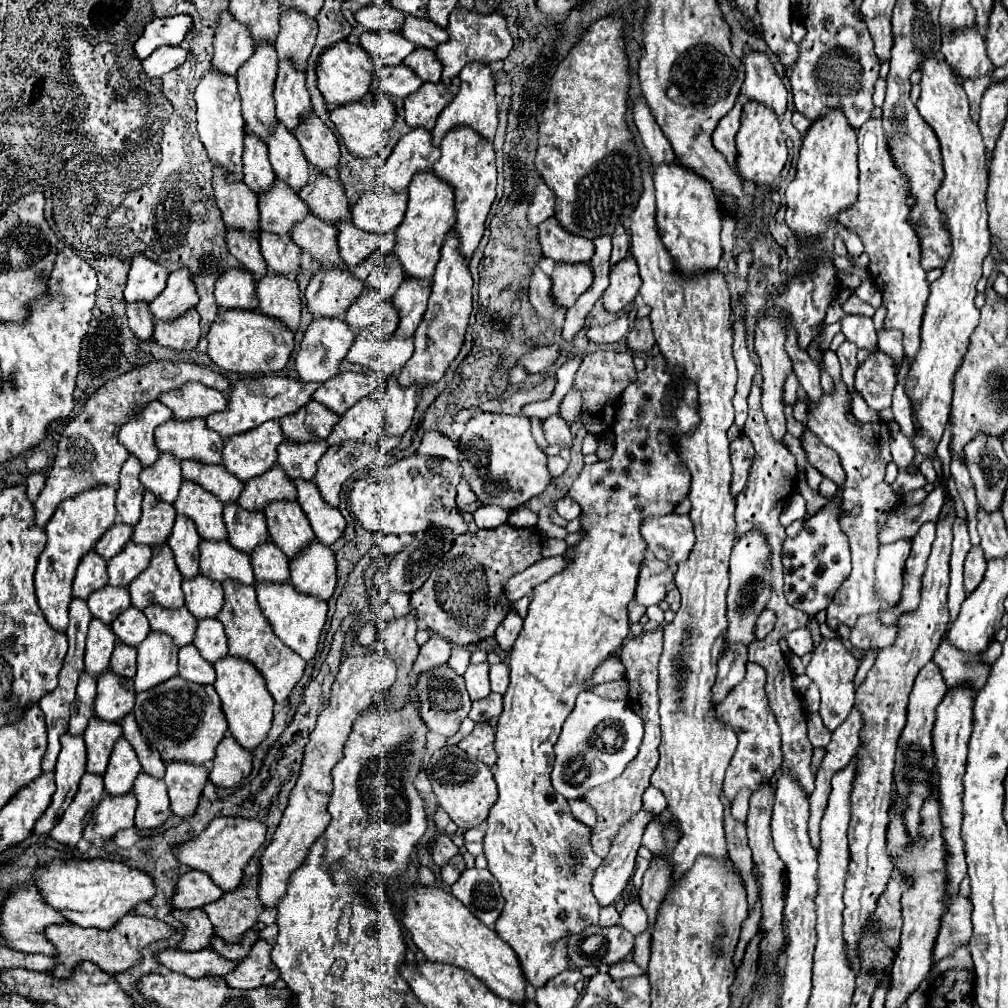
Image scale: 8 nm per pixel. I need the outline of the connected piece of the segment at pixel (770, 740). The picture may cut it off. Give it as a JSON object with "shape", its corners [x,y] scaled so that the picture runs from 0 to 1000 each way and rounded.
{"shape":[[[742,658],[740,660],[740,672],[734,680],[730,680],[724,689],[710,699],[710,711],[728,723],[732,731],[730,747],[724,755],[724,761],[720,765],[718,773],[718,789],[722,795],[728,795],[732,785],[742,783],[750,785],[756,779],[764,777],[768,767],[776,761],[776,743],[774,743],[774,721],[770,717],[770,711],[762,699],[760,688],[758,688],[760,668],[754,660]]]}

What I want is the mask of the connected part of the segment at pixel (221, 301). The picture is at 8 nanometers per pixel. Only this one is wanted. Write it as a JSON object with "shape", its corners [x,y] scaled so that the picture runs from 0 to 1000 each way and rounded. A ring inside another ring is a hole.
{"shape":[[[228,267],[214,279],[212,295],[218,307],[238,307],[238,309],[254,309],[254,281],[250,271]]]}

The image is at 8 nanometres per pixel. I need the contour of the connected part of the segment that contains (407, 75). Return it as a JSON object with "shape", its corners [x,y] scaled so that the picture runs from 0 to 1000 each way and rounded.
{"shape":[[[393,64],[393,66],[377,66],[373,70],[373,74],[377,76],[379,88],[389,94],[389,96],[397,96],[403,98],[405,94],[409,94],[411,90],[417,88],[419,80],[417,76],[413,76],[413,72],[407,72],[401,64]]]}

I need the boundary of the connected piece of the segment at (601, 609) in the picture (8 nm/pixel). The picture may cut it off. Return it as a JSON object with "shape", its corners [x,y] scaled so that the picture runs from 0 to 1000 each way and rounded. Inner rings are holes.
{"shape":[[[657,352],[653,354],[641,354],[641,366],[633,370],[633,376],[621,384],[621,388],[617,390],[615,398],[613,398],[613,406],[611,406],[611,420],[609,420],[609,451],[607,455],[603,457],[595,457],[595,459],[589,459],[589,461],[579,461],[575,473],[569,477],[569,481],[565,483],[563,491],[575,499],[577,503],[577,527],[579,527],[579,535],[567,543],[563,547],[563,555],[565,555],[565,561],[554,568],[552,572],[546,572],[544,576],[532,580],[530,584],[530,594],[524,602],[524,612],[520,614],[520,622],[518,622],[518,628],[514,632],[514,636],[510,638],[508,646],[506,646],[506,652],[504,652],[504,660],[506,660],[506,682],[500,689],[500,705],[496,709],[496,715],[494,715],[494,721],[492,721],[492,735],[490,735],[490,743],[494,747],[494,755],[492,755],[492,761],[490,761],[490,773],[494,777],[494,795],[492,799],[486,803],[486,809],[484,809],[484,822],[482,822],[482,828],[480,828],[480,848],[484,852],[484,862],[486,866],[496,874],[496,882],[498,882],[498,890],[502,894],[500,898],[500,904],[498,908],[494,910],[492,914],[492,926],[512,943],[514,951],[516,951],[516,957],[518,957],[518,963],[522,967],[522,971],[530,977],[530,979],[536,979],[540,977],[544,971],[552,969],[554,965],[558,965],[560,961],[563,961],[563,945],[562,945],[562,928],[565,926],[575,926],[577,922],[581,922],[583,918],[593,918],[593,904],[595,904],[595,898],[591,896],[591,890],[587,888],[587,868],[591,866],[591,860],[595,860],[597,852],[587,844],[587,838],[585,838],[585,826],[587,822],[583,818],[579,818],[577,814],[573,814],[567,805],[565,805],[565,799],[563,799],[563,793],[562,791],[556,791],[548,779],[546,779],[546,765],[548,765],[548,749],[550,749],[550,743],[548,739],[552,737],[554,729],[556,729],[556,723],[558,723],[558,717],[562,715],[562,711],[567,707],[569,703],[569,695],[573,691],[573,688],[577,686],[583,686],[587,684],[587,670],[589,666],[597,660],[597,656],[601,656],[609,646],[613,646],[623,630],[623,610],[621,610],[621,600],[629,594],[629,584],[631,584],[631,574],[633,574],[633,566],[635,566],[635,561],[637,561],[637,555],[639,555],[639,545],[641,545],[641,537],[637,535],[635,531],[635,521],[637,521],[637,515],[643,513],[643,511],[657,511],[657,509],[665,509],[669,507],[669,501],[675,499],[683,487],[685,487],[685,469],[683,465],[679,463],[679,459],[675,457],[671,445],[669,443],[669,434],[675,434],[679,430],[687,430],[687,426],[690,426],[690,422],[694,420],[694,414],[690,410],[690,384],[688,382],[683,382],[683,386],[679,386],[679,390],[675,392],[675,398],[671,398],[671,402],[667,402],[667,412],[665,414],[659,414],[659,408],[657,408],[657,396],[659,396],[659,388],[663,386],[663,380],[667,378],[667,374],[663,372],[663,366],[661,366],[661,358]],[[562,904],[562,912],[556,914],[556,906]]]}

